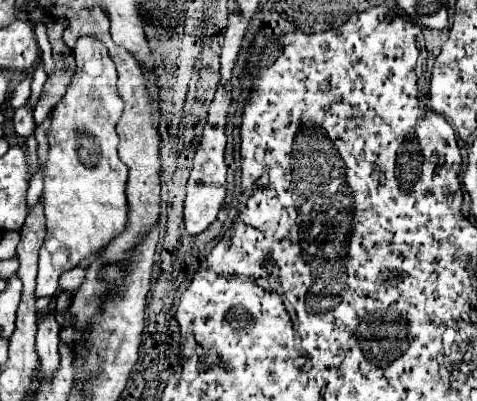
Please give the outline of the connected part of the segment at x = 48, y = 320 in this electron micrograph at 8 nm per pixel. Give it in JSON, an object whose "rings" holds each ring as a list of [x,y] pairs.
{"rings":[[[47,311],[37,325],[37,339],[35,339],[35,349],[39,355],[39,365],[43,371],[43,379],[51,379],[55,369],[59,367],[59,323],[53,317],[55,311]]]}

